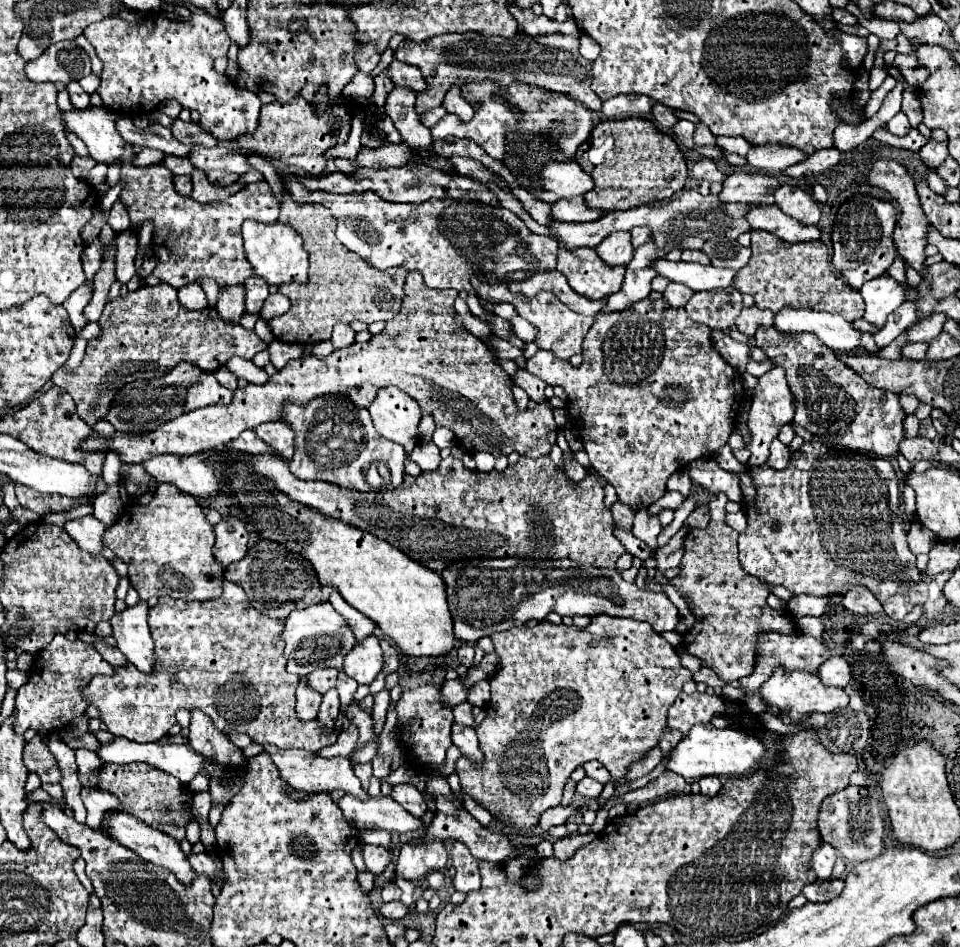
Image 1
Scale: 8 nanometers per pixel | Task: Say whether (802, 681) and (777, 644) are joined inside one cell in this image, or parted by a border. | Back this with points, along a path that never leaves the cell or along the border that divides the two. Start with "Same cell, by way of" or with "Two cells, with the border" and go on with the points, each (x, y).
Two cells, with the border (768, 680), (777, 667), (782, 667), (787, 671), (801, 670), (810, 672), (810, 674), (817, 674)

